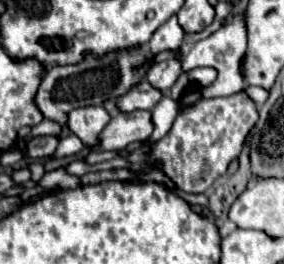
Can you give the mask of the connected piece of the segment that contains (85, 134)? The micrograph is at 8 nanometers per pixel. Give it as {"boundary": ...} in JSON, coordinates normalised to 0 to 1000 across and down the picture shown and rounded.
{"boundary":[[[299,402],[264,409],[236,432],[236,477],[257,508],[271,508],[292,545],[320,553],[342,538],[349,500],[384,470],[391,439],[363,402]]]}

